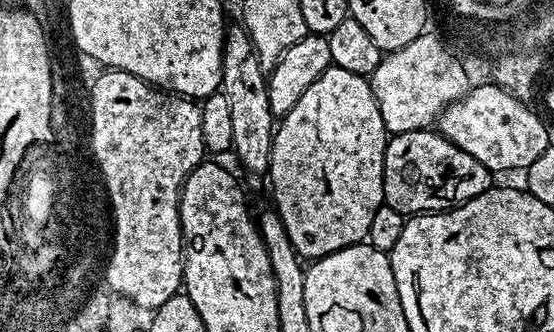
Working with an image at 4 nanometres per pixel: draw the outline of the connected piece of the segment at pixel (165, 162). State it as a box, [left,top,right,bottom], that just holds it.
[91,68,205,312]

